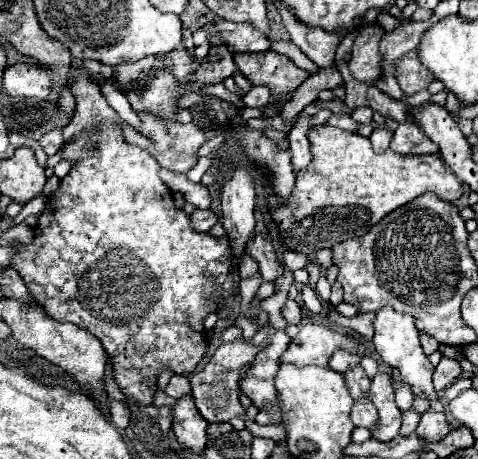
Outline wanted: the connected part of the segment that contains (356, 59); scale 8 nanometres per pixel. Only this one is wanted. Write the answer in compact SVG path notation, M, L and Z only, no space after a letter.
M368 24L362 28L358 38L352 46L352 58L348 62L352 76L356 80L374 84L380 78L380 54L378 54L378 40L382 38L382 30L376 24Z

